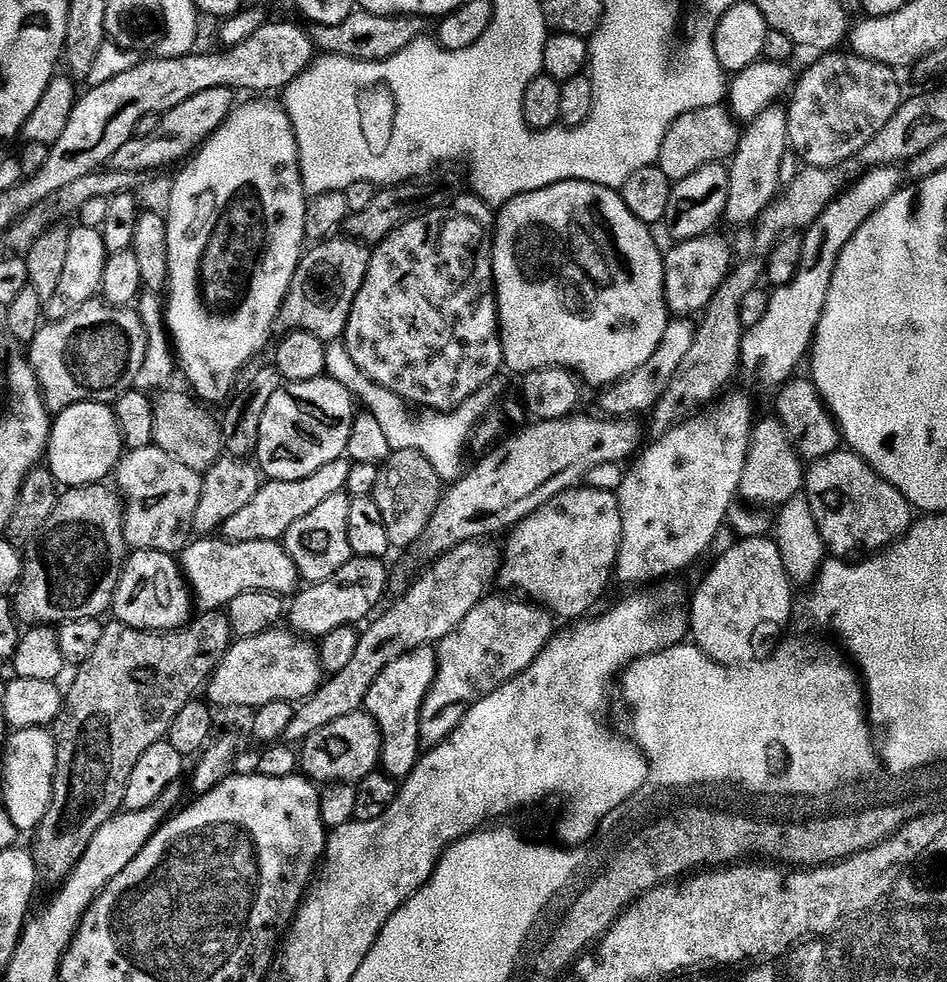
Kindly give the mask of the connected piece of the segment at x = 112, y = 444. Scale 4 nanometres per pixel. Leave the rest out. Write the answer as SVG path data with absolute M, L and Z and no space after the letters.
M94 402L75 404L64 409L53 419L46 467L52 472L57 485L65 489L81 488L87 484L107 481L115 473L125 451L116 413L109 405Z

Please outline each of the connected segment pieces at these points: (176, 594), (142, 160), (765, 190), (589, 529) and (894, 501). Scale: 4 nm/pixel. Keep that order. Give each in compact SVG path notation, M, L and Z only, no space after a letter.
M133 551L124 561L124 573L114 594L111 615L119 623L140 632L173 632L194 616L194 597L175 555L167 552Z
M215 88L202 90L202 94L194 94L194 98L186 98L186 102L161 115L154 134L149 134L146 138L133 136L128 140L126 146L122 146L122 150L118 150L118 154L112 156L111 170L151 174L155 168L162 168L166 164L174 163L175 160L183 161L224 125L226 118L231 116L237 107L236 96L237 93L233 89Z
M773 107L743 125L736 152L727 165L730 178L730 194L726 198L724 211L727 223L752 226L759 221L762 213L774 203L781 191L780 171L784 168L784 155L789 155L789 152L787 107Z
M577 486L568 489L567 492L558 494L546 506L542 506L534 514L530 514L522 523L511 529L507 535L508 545L503 545L502 559L500 561L499 583L505 584L508 588L517 588L517 593L523 594L529 601L537 602L547 608L553 617L564 620L579 621L581 618L587 617L592 607L599 602L604 596L604 591L608 588L608 583L613 583L614 569L616 566L616 555L620 549L620 538L622 536L622 514L620 513L620 497L615 491L607 492L604 488L584 488L585 486Z
M837 450L815 461L807 469L802 492L810 502L810 510L814 510L814 522L818 522L825 549L836 558L852 558L855 552L875 554L896 543L914 523L914 509L908 500L902 498L902 494L898 494L890 482L883 480L862 457L851 450Z

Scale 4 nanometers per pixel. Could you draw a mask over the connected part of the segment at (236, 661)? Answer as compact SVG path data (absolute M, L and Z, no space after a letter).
M288 630L263 632L254 638L239 638L228 647L228 653L212 673L207 685L209 705L220 708L255 710L269 702L295 705L309 700L322 683L320 653L307 641L295 638Z

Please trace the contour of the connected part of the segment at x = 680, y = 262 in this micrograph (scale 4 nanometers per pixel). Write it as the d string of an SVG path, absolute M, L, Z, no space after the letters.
M716 234L699 236L693 240L682 240L671 245L672 249L664 252L664 301L668 303L668 311L676 318L692 318L703 313L714 298L729 272L734 267L732 252L724 240L719 240Z

